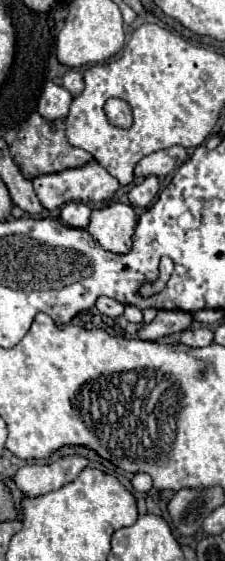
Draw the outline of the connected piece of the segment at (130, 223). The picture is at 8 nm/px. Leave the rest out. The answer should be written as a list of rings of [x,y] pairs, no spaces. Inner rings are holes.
[[[114,202],[106,208],[92,210],[88,232],[98,240],[104,250],[128,252],[132,246],[132,232],[136,226],[136,214],[130,204]]]

